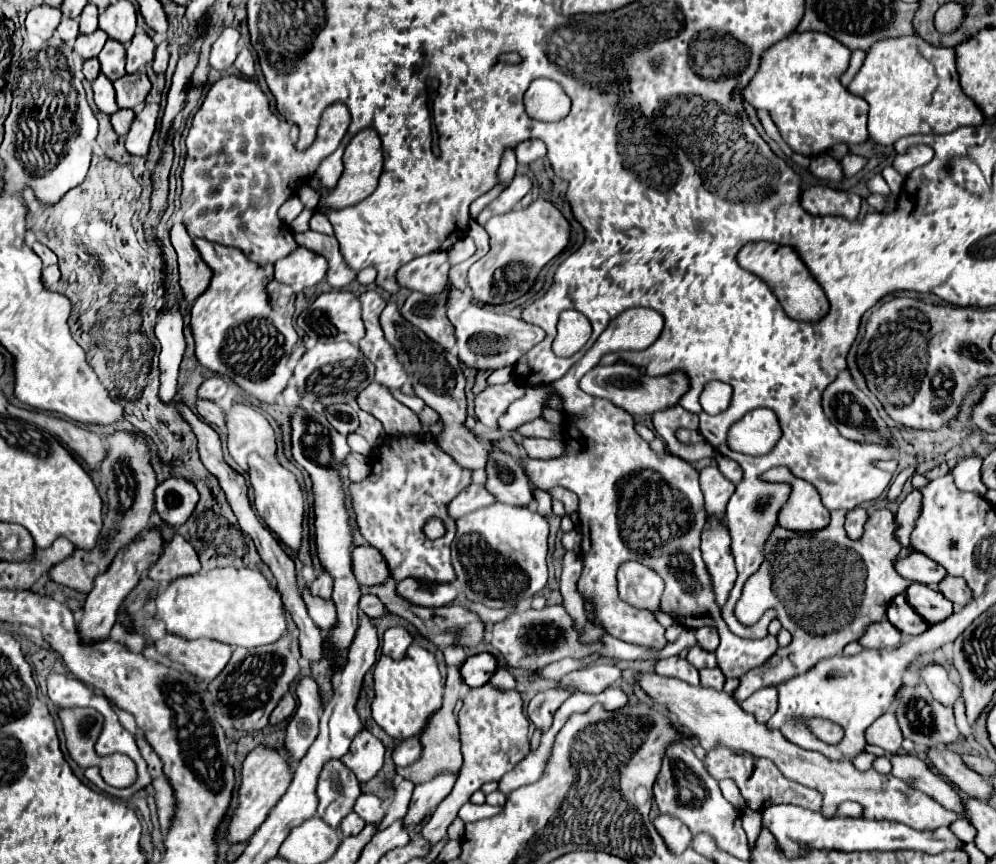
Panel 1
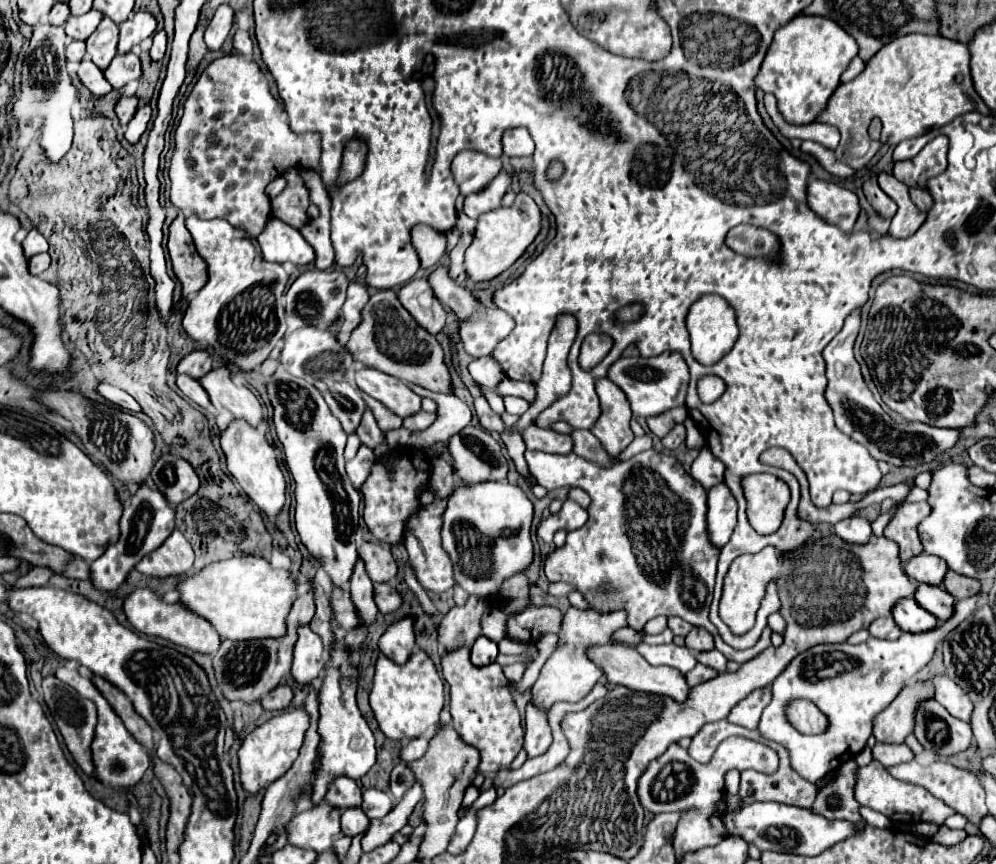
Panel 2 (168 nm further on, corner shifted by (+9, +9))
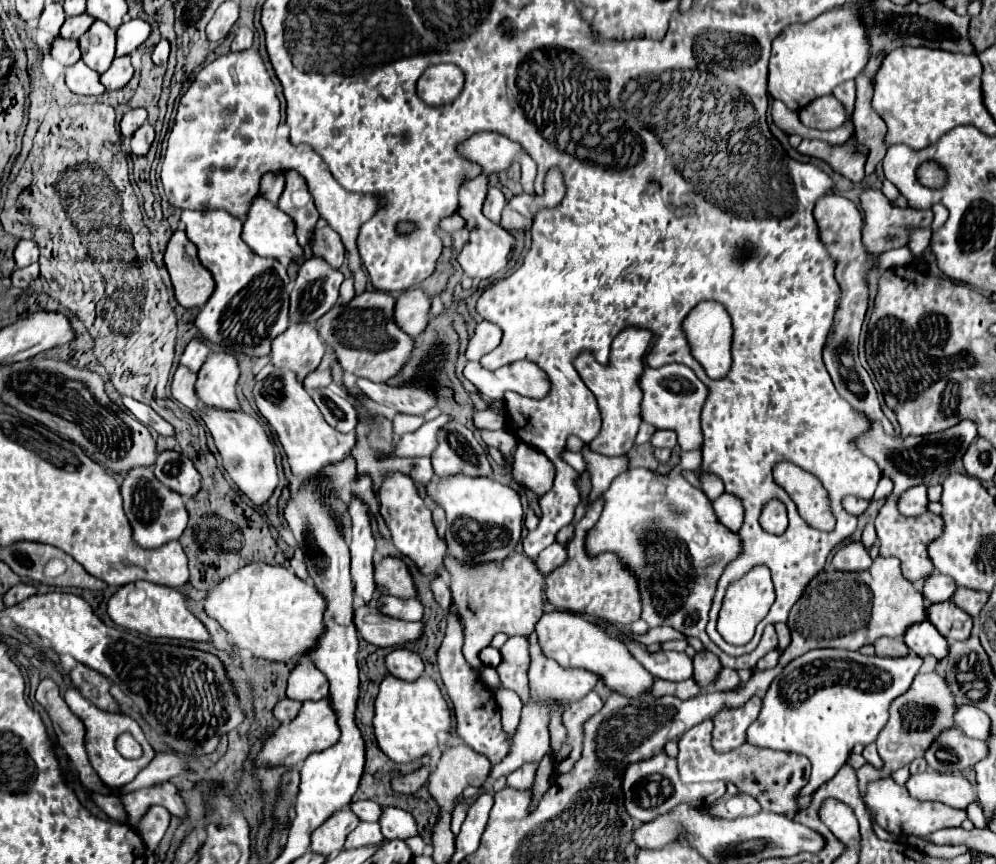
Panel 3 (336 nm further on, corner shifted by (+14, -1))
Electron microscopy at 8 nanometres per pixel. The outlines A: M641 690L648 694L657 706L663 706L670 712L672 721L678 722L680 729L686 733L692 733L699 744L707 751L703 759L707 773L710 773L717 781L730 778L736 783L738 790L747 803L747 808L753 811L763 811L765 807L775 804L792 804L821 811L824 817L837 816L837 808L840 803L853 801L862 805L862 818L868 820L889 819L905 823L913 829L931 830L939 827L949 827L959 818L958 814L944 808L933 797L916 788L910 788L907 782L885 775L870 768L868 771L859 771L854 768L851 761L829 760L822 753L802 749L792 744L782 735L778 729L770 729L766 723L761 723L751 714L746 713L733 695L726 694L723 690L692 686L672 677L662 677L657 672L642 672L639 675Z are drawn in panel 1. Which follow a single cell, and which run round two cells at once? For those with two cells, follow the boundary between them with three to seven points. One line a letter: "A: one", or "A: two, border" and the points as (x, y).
A: two, border (708, 752), (722, 745), (769, 758), (786, 777), (814, 788), (822, 797), (821, 810)

